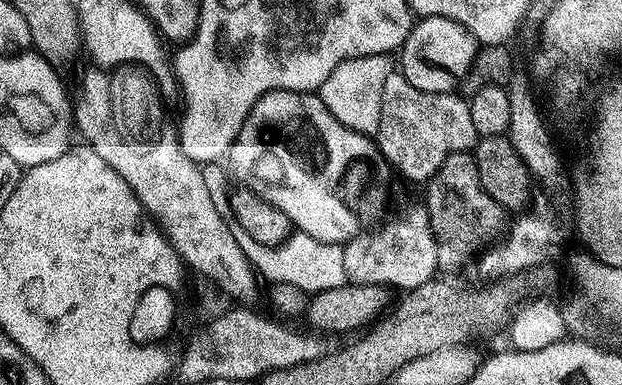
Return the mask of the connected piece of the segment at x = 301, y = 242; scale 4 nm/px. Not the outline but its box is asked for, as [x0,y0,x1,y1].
[240,231,348,294]

